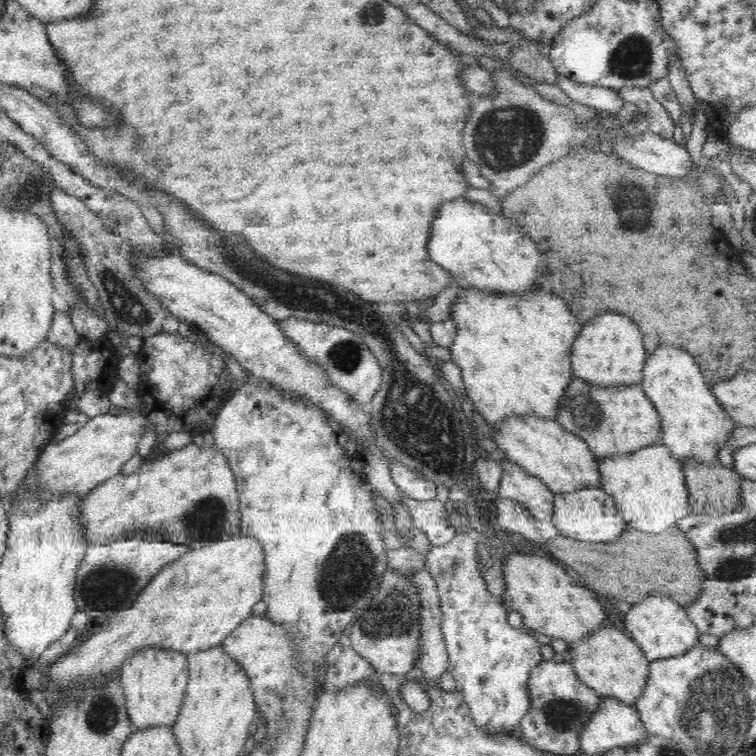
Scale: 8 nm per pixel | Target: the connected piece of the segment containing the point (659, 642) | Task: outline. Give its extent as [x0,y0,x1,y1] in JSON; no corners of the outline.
[624,594,702,661]

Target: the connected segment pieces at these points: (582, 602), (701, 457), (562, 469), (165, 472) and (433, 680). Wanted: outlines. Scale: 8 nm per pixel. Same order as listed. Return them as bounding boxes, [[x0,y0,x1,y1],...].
[[502,549,608,644],[640,345,740,466],[493,415,602,494],[80,442,240,550],[409,571,448,688]]

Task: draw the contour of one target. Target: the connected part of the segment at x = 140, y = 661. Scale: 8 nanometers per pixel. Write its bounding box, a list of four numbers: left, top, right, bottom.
[120,645,190,730]

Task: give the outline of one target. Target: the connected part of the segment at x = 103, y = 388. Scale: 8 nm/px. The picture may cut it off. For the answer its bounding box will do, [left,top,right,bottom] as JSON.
[71,334,120,396]

